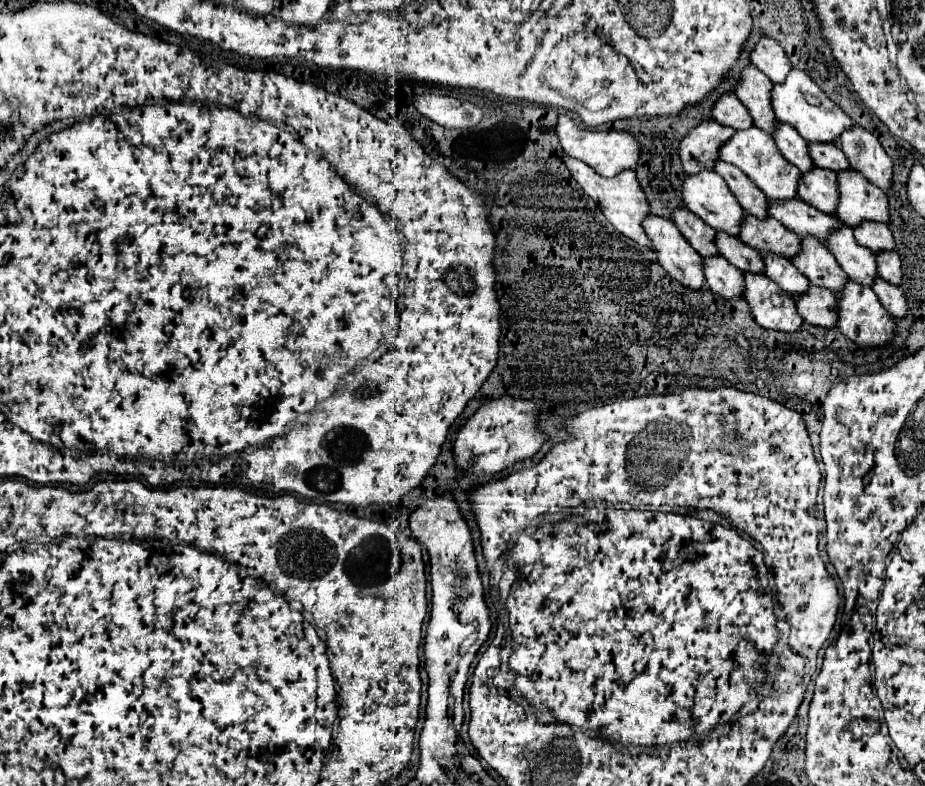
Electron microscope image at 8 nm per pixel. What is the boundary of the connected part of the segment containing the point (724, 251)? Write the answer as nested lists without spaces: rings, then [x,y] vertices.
[[[718,230],[716,232],[716,248],[738,270],[764,272],[764,262],[762,262],[760,252],[752,252],[752,248],[748,248],[748,244],[744,244],[740,238]]]

